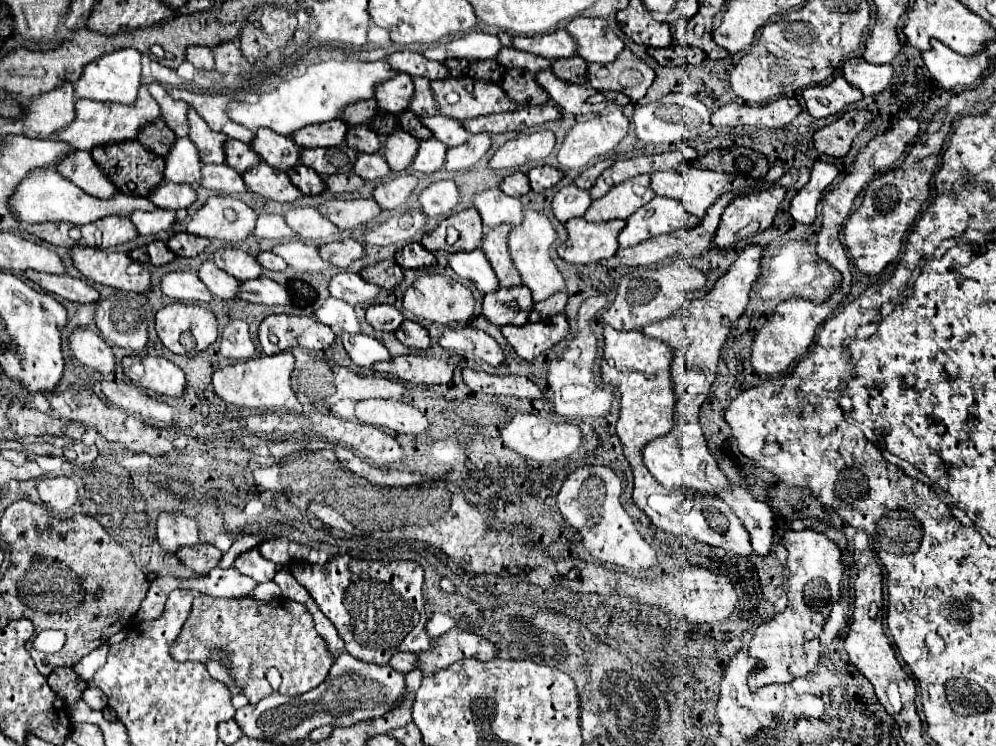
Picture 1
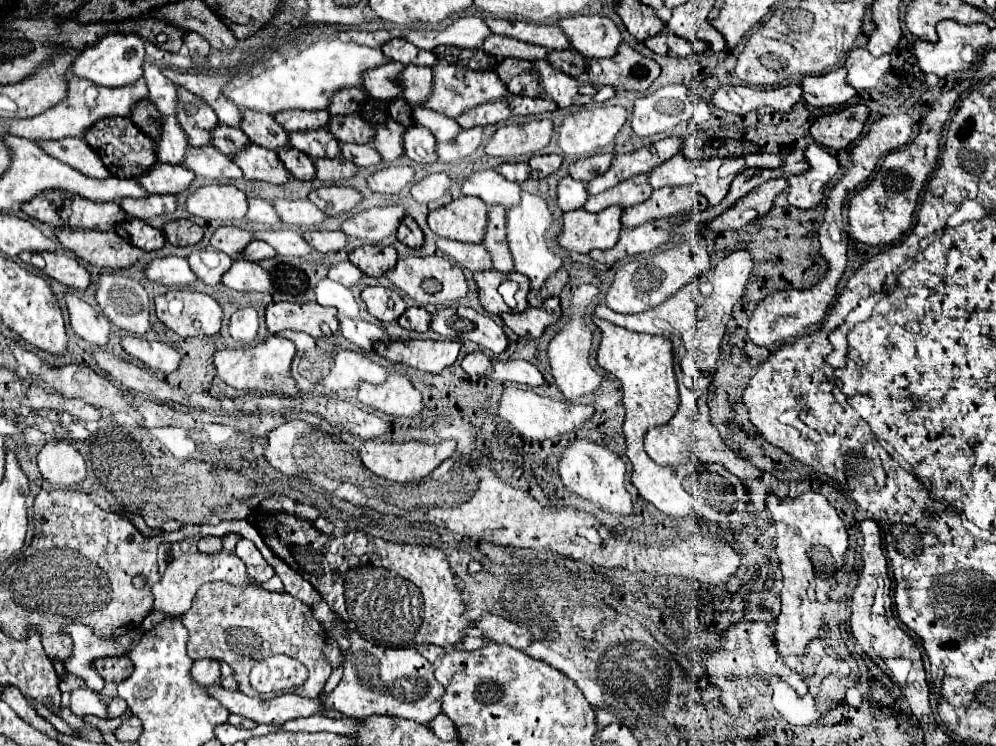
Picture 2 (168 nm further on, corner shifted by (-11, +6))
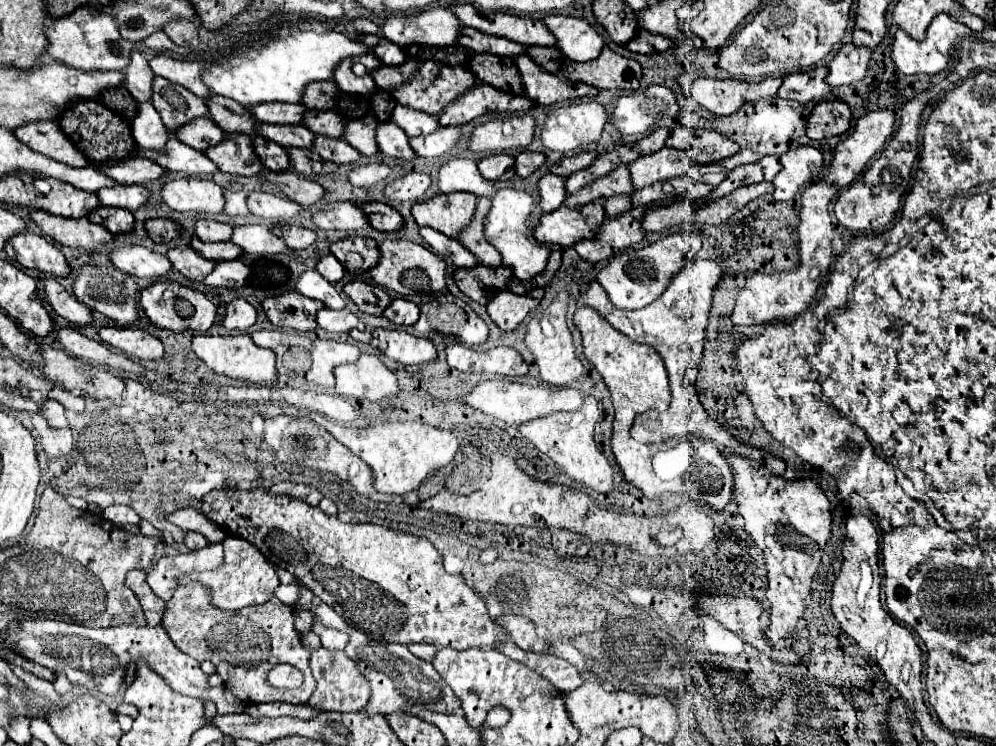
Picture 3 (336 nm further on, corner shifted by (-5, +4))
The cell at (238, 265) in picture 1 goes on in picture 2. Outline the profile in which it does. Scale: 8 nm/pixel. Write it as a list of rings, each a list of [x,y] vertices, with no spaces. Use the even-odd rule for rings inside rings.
[[[223,226],[219,228],[213,238],[211,238],[211,246],[225,252],[231,260],[239,260],[243,258],[241,252],[245,250],[245,246],[251,242],[251,234],[245,232],[245,230],[239,230],[239,228],[233,228],[233,226]]]

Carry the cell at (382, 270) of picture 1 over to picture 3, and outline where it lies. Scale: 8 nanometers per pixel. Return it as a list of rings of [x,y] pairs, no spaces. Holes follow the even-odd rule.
[[[361,236],[343,238],[337,242],[331,242],[329,250],[351,274],[367,272],[379,260],[377,242],[371,238],[361,238]]]

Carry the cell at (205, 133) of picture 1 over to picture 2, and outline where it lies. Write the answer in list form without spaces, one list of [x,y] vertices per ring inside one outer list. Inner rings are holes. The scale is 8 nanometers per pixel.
[[[179,88],[179,104],[177,104],[177,120],[185,130],[191,146],[207,146],[213,140],[213,128],[217,128],[219,120],[215,112],[195,94],[185,88]]]

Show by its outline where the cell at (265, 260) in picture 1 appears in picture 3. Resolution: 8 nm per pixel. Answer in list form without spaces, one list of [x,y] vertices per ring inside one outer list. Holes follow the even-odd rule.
[[[193,236],[189,240],[189,246],[193,246],[193,250],[197,254],[201,254],[207,260],[235,260],[241,256],[239,246],[231,244],[231,242],[201,242],[197,236]]]

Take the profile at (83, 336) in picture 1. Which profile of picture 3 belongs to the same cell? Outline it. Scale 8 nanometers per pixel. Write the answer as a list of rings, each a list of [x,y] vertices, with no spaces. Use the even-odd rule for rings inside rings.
[[[45,278],[43,284],[45,284],[47,302],[55,310],[55,314],[65,318],[75,328],[93,324],[95,318],[93,318],[91,310],[87,310],[87,306],[83,306],[83,302],[79,302],[73,294],[69,294],[65,290],[65,286],[61,286],[55,278]]]

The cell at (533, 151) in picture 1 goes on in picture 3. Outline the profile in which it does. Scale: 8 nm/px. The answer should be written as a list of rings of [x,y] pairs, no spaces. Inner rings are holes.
[[[529,114],[497,118],[477,126],[469,138],[471,152],[503,152],[507,148],[525,148],[533,140],[533,118]]]

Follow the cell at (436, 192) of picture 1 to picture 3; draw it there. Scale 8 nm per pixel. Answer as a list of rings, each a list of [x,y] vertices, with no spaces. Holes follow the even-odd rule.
[[[409,172],[403,178],[397,178],[397,180],[389,182],[385,186],[383,194],[389,200],[411,200],[411,202],[419,202],[419,200],[423,200],[429,184],[431,184],[431,178],[427,174]]]

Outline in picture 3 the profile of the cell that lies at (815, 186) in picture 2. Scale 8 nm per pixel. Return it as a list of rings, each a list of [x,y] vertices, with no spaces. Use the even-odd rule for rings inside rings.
[[[799,146],[779,156],[783,170],[773,180],[775,200],[793,200],[795,194],[811,182],[811,166],[823,166],[823,156],[813,146]]]

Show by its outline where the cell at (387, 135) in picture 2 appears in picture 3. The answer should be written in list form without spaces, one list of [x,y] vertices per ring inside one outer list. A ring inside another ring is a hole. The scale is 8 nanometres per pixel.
[[[363,116],[359,120],[349,120],[345,124],[343,140],[357,148],[363,156],[377,154],[377,142],[375,142],[375,128],[377,120],[373,116]]]

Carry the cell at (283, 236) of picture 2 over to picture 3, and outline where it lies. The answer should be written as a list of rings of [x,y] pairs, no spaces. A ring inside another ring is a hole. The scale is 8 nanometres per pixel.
[[[237,226],[231,234],[231,242],[237,244],[243,252],[255,254],[277,254],[287,248],[281,238],[269,232],[267,226]]]

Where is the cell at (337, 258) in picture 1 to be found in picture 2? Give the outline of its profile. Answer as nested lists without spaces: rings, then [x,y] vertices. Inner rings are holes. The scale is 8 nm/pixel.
[[[309,230],[309,232],[305,232],[305,240],[319,252],[339,252],[347,246],[349,238],[345,238],[345,232],[341,232],[341,230],[337,230],[337,232]]]

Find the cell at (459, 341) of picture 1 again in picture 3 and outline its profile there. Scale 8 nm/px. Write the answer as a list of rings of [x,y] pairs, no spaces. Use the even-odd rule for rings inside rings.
[[[467,312],[467,322],[459,332],[459,340],[467,346],[475,346],[475,344],[485,342],[487,334],[489,334],[487,324],[475,312]]]

